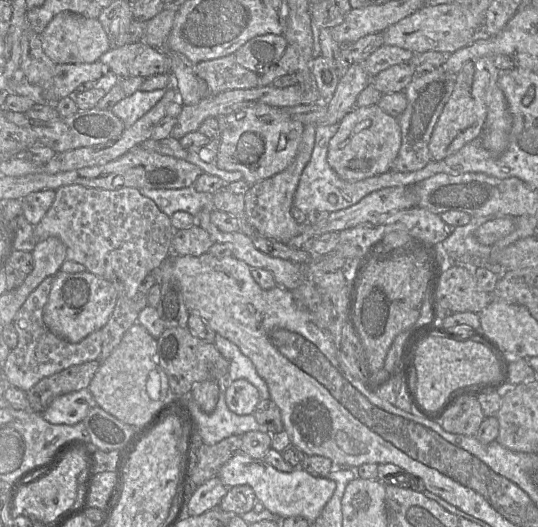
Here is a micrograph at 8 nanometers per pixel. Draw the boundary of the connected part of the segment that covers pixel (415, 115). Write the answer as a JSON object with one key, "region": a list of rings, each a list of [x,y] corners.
{"region":[[[441,67],[427,73],[416,75],[404,89],[407,99],[405,111],[397,118],[401,129],[401,146],[390,170],[413,172],[424,168],[430,161],[429,141],[439,116],[449,99],[455,85],[455,75],[445,72]]]}

